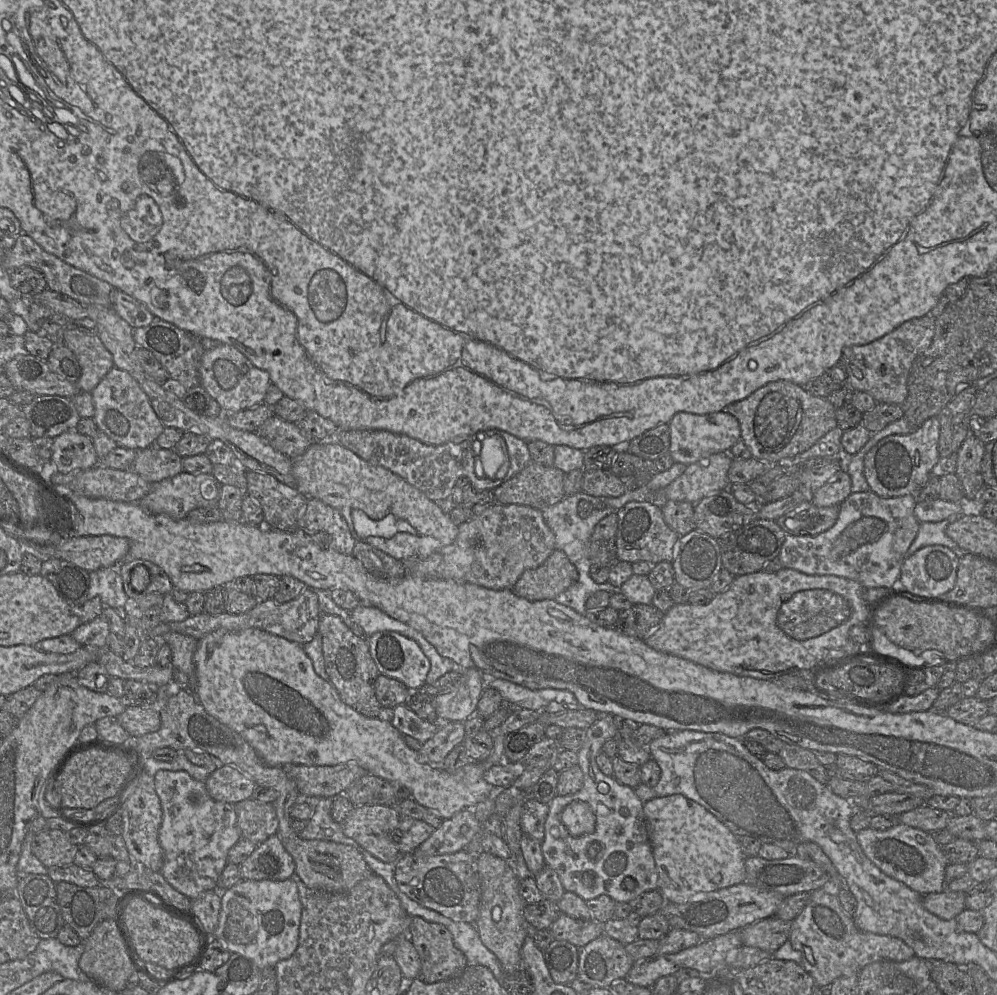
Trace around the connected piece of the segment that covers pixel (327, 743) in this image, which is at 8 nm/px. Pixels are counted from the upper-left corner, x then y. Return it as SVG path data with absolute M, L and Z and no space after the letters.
M249 628L237 632L215 631L205 635L198 640L197 648L194 654L194 663L194 694L197 700L210 715L243 736L245 740L254 748L259 758L269 766L333 766L352 761L364 768L369 774L383 778L393 784L406 787L410 791L411 797L417 803L436 812L443 820L445 820L451 818L454 814L463 809L473 809L479 802L482 802L488 798L495 787L484 780L484 774L492 766L505 762L504 741L506 735L503 734L492 734L493 751L487 759L483 761L471 761L455 773L449 773L443 768L433 768L430 765L421 762L418 752L407 746L403 735L391 724L391 721L382 720L377 717L366 717L345 704L341 700L332 683L322 679L315 672L313 662L304 651L301 644L258 628Z

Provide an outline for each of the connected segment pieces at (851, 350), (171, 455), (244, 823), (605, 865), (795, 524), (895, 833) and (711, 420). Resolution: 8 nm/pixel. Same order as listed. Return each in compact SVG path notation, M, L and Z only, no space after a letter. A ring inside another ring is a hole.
M925 315L902 323L868 344L845 347L841 361L846 366L847 385L855 391L869 393L876 403L901 405L907 397L907 379L911 365L916 356L930 346L934 328L935 318Z
M153 445L137 450L131 470L147 482L155 484L183 472L182 457L173 449L162 449Z
M253 798L234 805L242 838L260 844L277 834L279 821L273 803Z
M599 714L596 722L586 730L583 746L577 751L578 766L584 776L583 786L575 794L556 795L549 803L544 824L541 849L546 866L557 873L565 891L573 892L585 901L607 895L617 903L629 903L646 891L658 889L658 872L648 837L644 803L636 796L633 788L621 784L613 776L603 774L596 763L604 743L616 736L622 720L617 716ZM573 801L589 804L596 820L593 833L573 837L562 824L561 813ZM599 803L609 808L608 815L598 812ZM593 843L599 843L601 850L599 856L590 859L587 850ZM626 877L635 880L633 890L623 888L622 882Z
M806 499L779 517L776 523L787 535L815 536L831 528L838 515L839 505L818 507Z
M896 822L886 830L868 827L857 832L856 838L865 856L887 876L922 896L945 890L944 877L948 864L941 847L929 833Z
M719 411L710 414L692 414L680 412L669 422L669 453L677 463L689 465L719 452L728 452L740 440L740 424L736 417L728 412Z

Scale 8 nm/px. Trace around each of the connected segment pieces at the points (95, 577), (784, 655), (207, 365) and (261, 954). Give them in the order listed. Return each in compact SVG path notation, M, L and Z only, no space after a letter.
M119 565L89 572L88 599L99 597L104 606L123 610L128 596L123 588Z
M782 568L777 572L758 571L751 574L736 576L731 585L723 592L715 594L713 599L704 605L690 603L673 605L665 612L659 625L646 637L644 642L656 651L681 657L709 669L747 676L762 680L772 680L797 670L810 670L823 662L825 655L833 649L843 648L849 640L849 630L857 624L868 624L867 615L870 606L863 600L864 587L854 580L834 575L807 575L790 568Z
M227 344L206 350L201 359L200 385L216 400L225 414L234 414L263 403L270 385L267 371L255 367L235 347Z
M242 879L234 886L221 892L221 909L217 928L212 937L228 951L251 960L259 969L275 966L279 961L293 955L298 947L301 923L301 901L297 879L283 881Z

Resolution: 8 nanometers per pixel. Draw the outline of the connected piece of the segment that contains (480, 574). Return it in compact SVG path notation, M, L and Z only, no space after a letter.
M491 504L477 517L459 524L455 541L430 556L405 561L408 574L467 582L493 590L512 589L522 573L545 562L555 549L555 536L542 511L518 504Z

